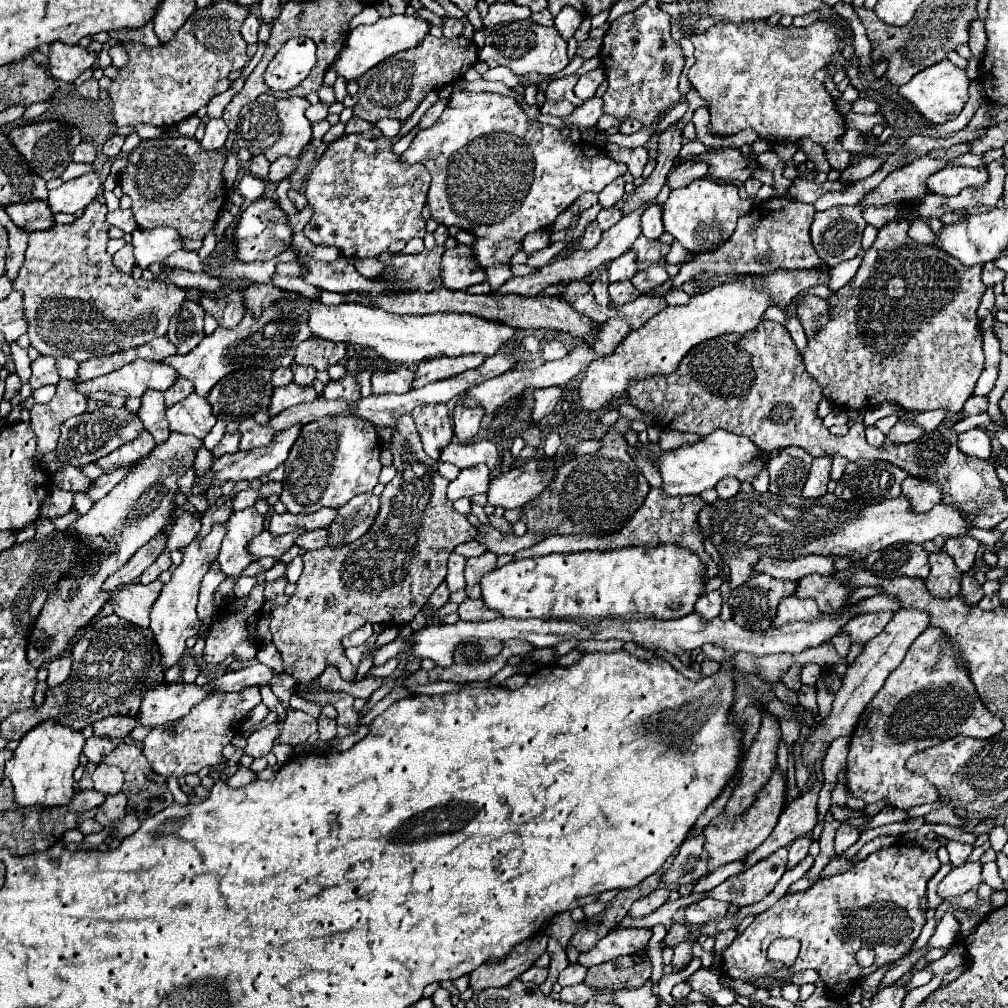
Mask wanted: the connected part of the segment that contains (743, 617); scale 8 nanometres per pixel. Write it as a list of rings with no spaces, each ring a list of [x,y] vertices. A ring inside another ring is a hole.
[[[756,574],[732,592],[732,620],[742,628],[766,632],[776,618],[778,604],[794,592],[794,582],[782,582],[770,574]]]

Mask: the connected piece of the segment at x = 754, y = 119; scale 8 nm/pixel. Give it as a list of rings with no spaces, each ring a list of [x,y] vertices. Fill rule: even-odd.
[[[832,20],[814,22],[808,28],[766,28],[764,22],[746,22],[746,26],[712,26],[690,40],[696,48],[696,64],[688,70],[688,80],[708,102],[710,126],[716,136],[750,128],[770,144],[812,138],[826,148],[832,168],[844,170],[850,166],[852,156],[840,142],[848,130],[844,114],[838,112],[826,86],[814,78],[818,68],[842,56],[846,42],[842,26]]]

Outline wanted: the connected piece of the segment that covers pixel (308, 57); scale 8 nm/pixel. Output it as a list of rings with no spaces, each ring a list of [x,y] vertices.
[[[290,38],[268,64],[264,82],[272,90],[290,90],[298,86],[316,66],[316,44],[310,38]]]

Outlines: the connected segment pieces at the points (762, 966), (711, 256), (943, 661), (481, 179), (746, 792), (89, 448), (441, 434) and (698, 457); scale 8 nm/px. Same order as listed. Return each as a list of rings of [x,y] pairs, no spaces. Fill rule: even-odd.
[[[896,844],[888,850],[872,852],[844,874],[816,880],[804,892],[786,894],[772,908],[758,914],[724,950],[722,972],[730,978],[750,982],[778,970],[782,962],[772,962],[768,958],[768,946],[776,938],[798,938],[802,946],[792,964],[794,972],[814,968],[820,972],[830,992],[844,996],[856,980],[910,952],[910,946],[926,922],[926,882],[938,872],[938,866],[940,860],[936,852],[924,850],[922,846]],[[862,946],[876,952],[876,960],[870,968],[862,968],[856,962],[856,952]]]
[[[776,196],[764,202],[758,202],[746,216],[740,216],[734,234],[712,252],[694,252],[690,260],[678,264],[678,274],[672,278],[672,286],[678,288],[692,278],[720,280],[728,274],[766,274],[770,270],[796,270],[796,268],[814,268],[824,266],[818,258],[812,240],[810,226],[816,210],[814,204],[798,202],[788,196]]]
[[[926,628],[912,642],[902,664],[890,672],[882,690],[864,708],[856,724],[856,734],[850,738],[846,762],[846,786],[854,798],[862,798],[866,804],[890,800],[892,806],[900,810],[934,802],[938,800],[938,790],[920,774],[908,772],[906,760],[918,750],[930,748],[958,734],[990,738],[1004,730],[1002,720],[990,716],[984,708],[974,684],[966,670],[958,666],[956,654],[952,652],[954,648],[942,630]]]
[[[452,92],[438,122],[418,132],[410,148],[402,154],[402,160],[410,164],[422,162],[428,168],[432,176],[428,206],[438,224],[462,226],[480,238],[474,244],[474,256],[482,268],[494,262],[508,262],[520,250],[524,234],[552,226],[556,216],[564,212],[580,194],[600,192],[618,176],[626,174],[624,164],[614,162],[594,144],[578,146],[570,138],[562,138],[558,128],[528,120],[524,110],[512,98],[490,92]]]
[[[764,716],[762,726],[746,754],[742,764],[740,782],[732,792],[732,798],[726,804],[728,816],[738,816],[750,802],[754,802],[758,790],[768,782],[774,766],[776,766],[776,748],[780,742],[780,726],[774,716]]]
[[[102,406],[96,408],[94,412],[84,412],[80,416],[72,416],[70,420],[66,420],[60,428],[60,440],[58,440],[58,460],[60,466],[62,464],[72,464],[72,466],[82,466],[82,464],[90,464],[106,454],[110,454],[112,450],[120,448],[122,444],[138,438],[144,432],[144,424],[138,418],[138,414],[130,412],[126,406],[122,408],[114,408],[114,406]]]
[[[424,404],[412,410],[418,434],[422,438],[424,450],[430,458],[438,460],[442,446],[452,442],[452,420],[446,404]]]
[[[714,430],[698,444],[668,450],[658,458],[658,470],[662,474],[662,490],[670,496],[698,496],[706,488],[714,488],[718,480],[732,476],[740,482],[754,482],[756,476],[766,470],[768,452],[760,450],[750,438],[738,436],[728,430]]]

